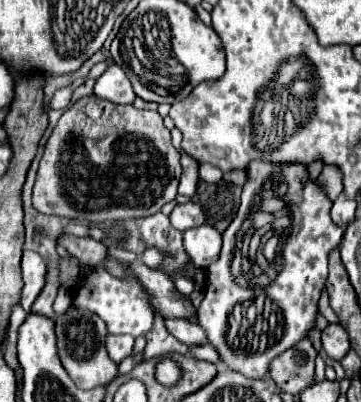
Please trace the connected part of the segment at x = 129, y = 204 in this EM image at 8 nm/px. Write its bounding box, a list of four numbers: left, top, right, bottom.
[32,95,180,223]

